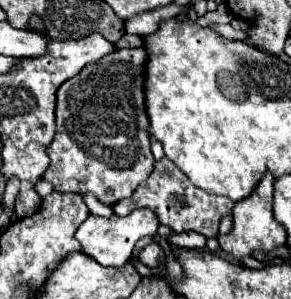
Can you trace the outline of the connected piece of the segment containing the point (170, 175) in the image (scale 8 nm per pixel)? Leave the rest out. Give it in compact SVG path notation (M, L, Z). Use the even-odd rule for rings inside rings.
M166 157L154 165L154 173L138 185L138 189L132 193L132 197L122 199L114 205L116 215L128 215L134 209L152 209L158 217L158 221L166 227L170 227L174 233L184 233L184 231L196 231L204 235L206 239L218 237L218 225L220 219L228 213L232 213L232 201L222 197L222 195L210 195L202 189L198 189L172 161Z

